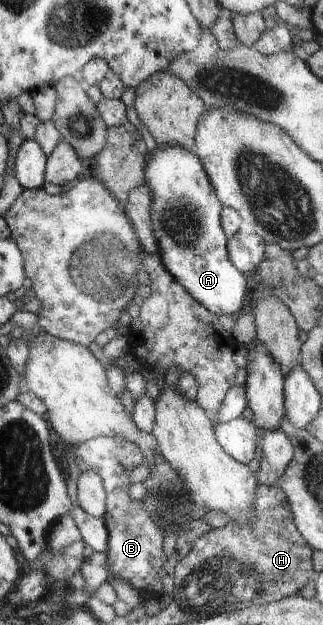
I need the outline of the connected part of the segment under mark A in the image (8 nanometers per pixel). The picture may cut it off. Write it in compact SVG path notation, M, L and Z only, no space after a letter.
M181 146L156 148L147 158L145 182L152 195L151 221L164 266L190 296L212 314L232 316L246 304L251 294L246 289L246 275L230 262L227 236L221 225L223 204L213 191L201 160Z

